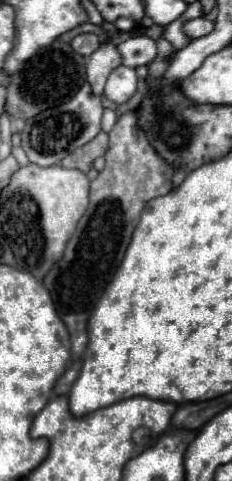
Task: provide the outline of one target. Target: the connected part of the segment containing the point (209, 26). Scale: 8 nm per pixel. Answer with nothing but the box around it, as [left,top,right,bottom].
[182,17,214,39]

